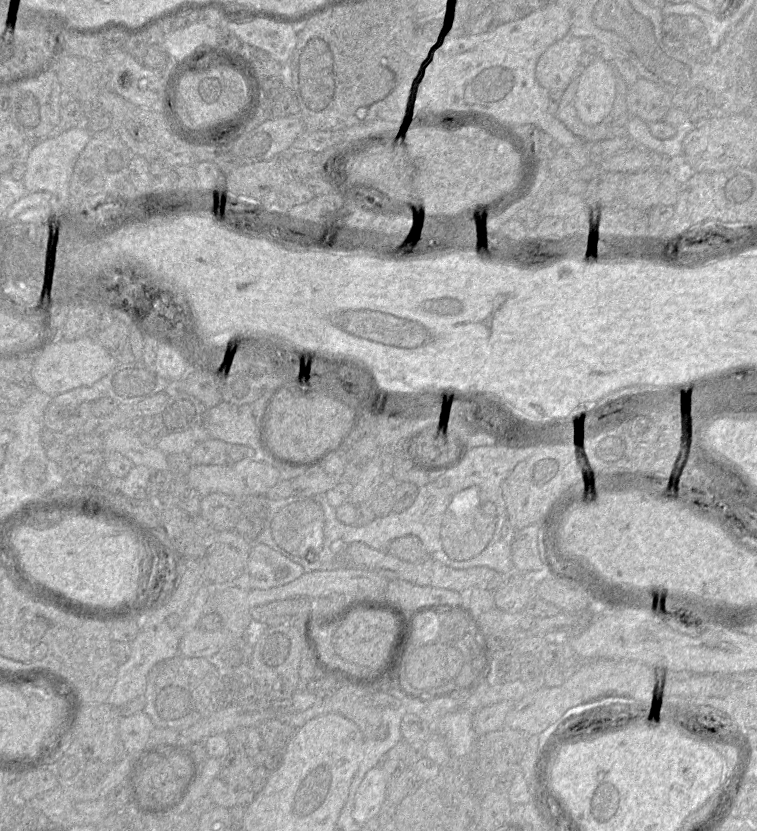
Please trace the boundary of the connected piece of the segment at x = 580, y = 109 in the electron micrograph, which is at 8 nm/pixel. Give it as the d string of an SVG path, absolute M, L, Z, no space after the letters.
M597 57L586 67L580 66L574 108L585 125L608 122L615 96L614 74L612 66L602 57Z

